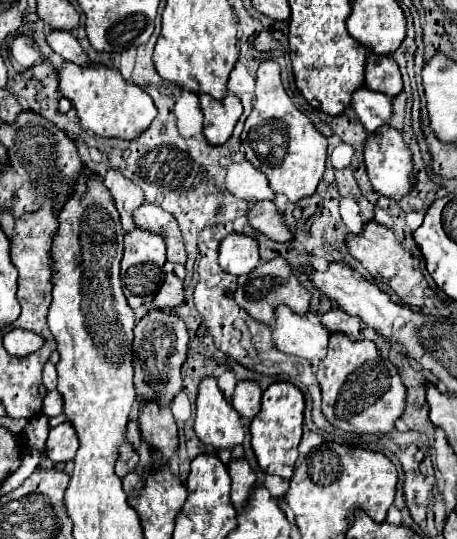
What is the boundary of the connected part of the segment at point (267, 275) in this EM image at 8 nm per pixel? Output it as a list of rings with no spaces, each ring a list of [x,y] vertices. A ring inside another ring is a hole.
[[[275,257],[263,265],[259,265],[255,271],[251,271],[237,287],[235,291],[235,301],[251,315],[255,317],[255,321],[265,323],[271,327],[271,323],[275,323],[275,307],[279,305],[287,305],[291,307],[295,313],[305,315],[309,311],[309,303],[311,303],[311,293],[305,289],[305,285],[299,281],[297,273],[293,273],[291,265],[287,263],[287,259],[283,257]]]

